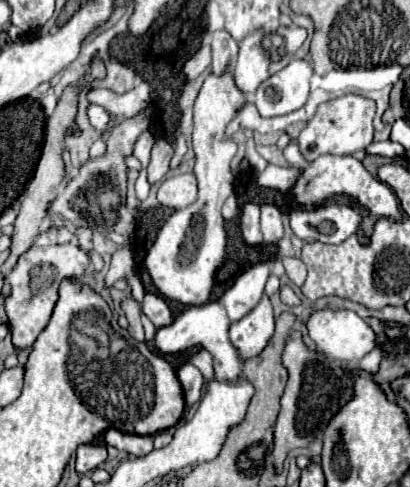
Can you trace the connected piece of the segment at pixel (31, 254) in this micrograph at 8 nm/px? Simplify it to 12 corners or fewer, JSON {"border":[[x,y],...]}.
{"border":[[74,242],[32,246],[8,274],[14,348],[48,324],[60,282],[82,278]]}

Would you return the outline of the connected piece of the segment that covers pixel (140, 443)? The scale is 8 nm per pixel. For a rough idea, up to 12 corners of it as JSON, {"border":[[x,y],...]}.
{"border":[[116,428],[104,432],[108,444],[132,456],[154,450],[152,436],[124,434]]}

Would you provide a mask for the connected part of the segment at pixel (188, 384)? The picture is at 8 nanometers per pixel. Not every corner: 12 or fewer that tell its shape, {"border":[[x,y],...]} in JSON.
{"border":[[194,364],[178,370],[186,408],[200,400],[204,376]]}

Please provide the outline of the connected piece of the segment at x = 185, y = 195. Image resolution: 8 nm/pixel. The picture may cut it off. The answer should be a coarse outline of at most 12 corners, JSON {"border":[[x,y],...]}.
{"border":[[192,172],[158,184],[158,202],[186,208],[196,200],[198,184]]}

